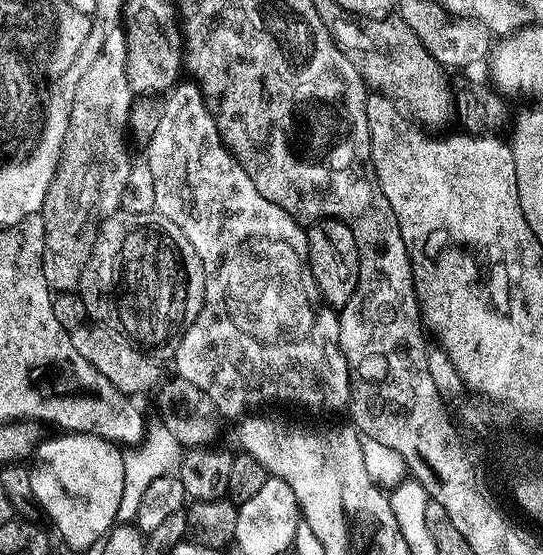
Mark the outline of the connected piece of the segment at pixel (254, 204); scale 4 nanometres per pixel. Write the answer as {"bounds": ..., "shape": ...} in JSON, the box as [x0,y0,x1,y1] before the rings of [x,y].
{"bounds":[144,81,350,420],"shape":[[[193,81],[179,82],[165,96],[166,104],[162,112],[157,112],[156,122],[149,132],[150,144],[146,147],[144,161],[148,169],[152,169],[152,182],[156,184],[155,208],[168,221],[172,221],[192,241],[192,249],[196,249],[196,257],[200,257],[204,269],[204,301],[197,315],[189,320],[188,326],[181,332],[182,340],[178,343],[178,352],[174,355],[174,363],[183,380],[189,383],[195,392],[203,391],[209,402],[216,408],[219,416],[237,420],[247,413],[257,412],[265,403],[291,403],[294,407],[307,407],[310,411],[343,411],[350,406],[350,374],[346,372],[344,353],[338,344],[338,316],[339,312],[322,301],[322,294],[318,291],[306,254],[306,231],[303,224],[295,219],[289,211],[285,211],[280,205],[268,201],[252,185],[248,173],[234,160],[234,154],[222,144],[220,133],[214,124],[214,118],[202,98],[202,91]]]}

